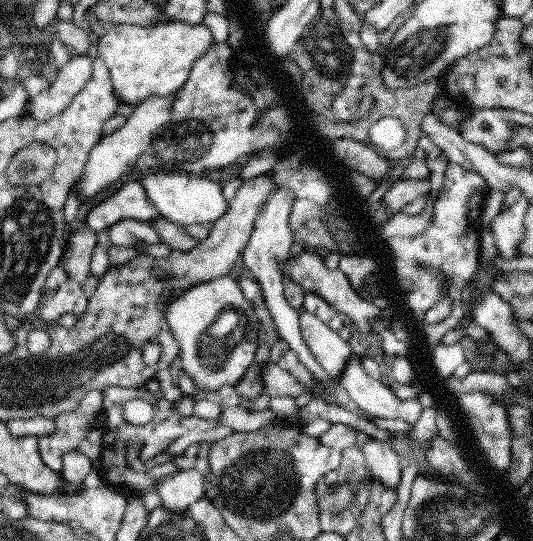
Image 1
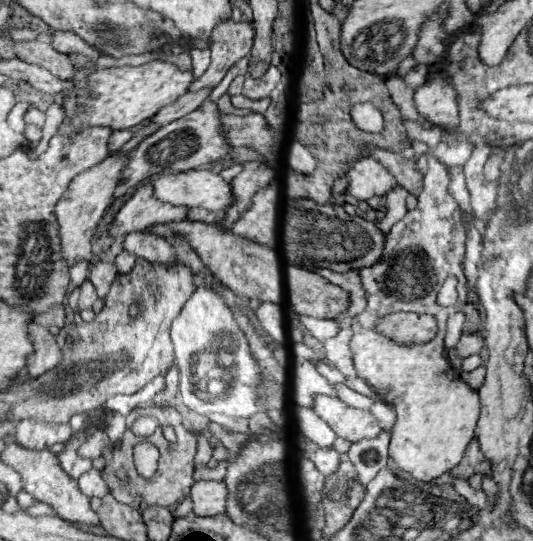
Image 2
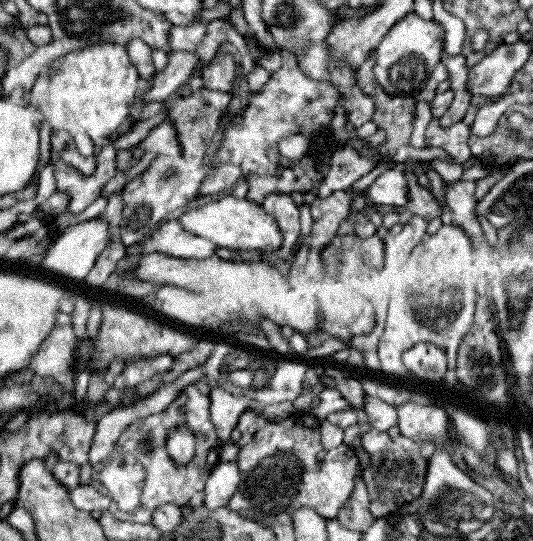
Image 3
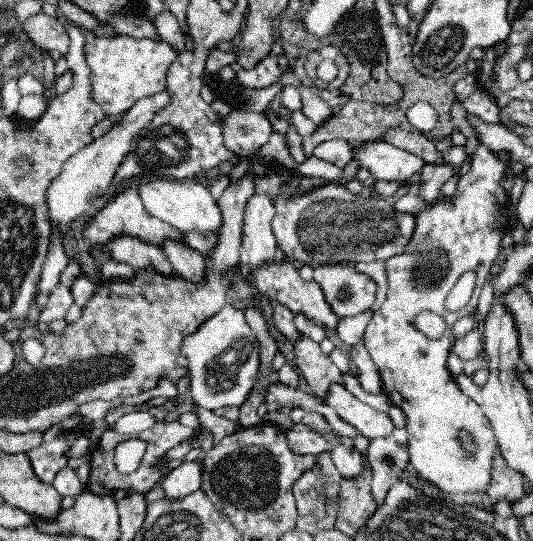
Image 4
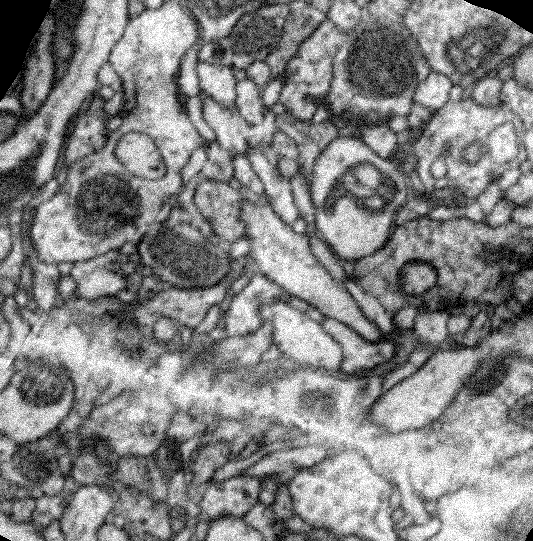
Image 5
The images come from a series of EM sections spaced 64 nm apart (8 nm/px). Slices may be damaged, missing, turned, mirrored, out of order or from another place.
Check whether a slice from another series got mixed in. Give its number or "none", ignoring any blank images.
none

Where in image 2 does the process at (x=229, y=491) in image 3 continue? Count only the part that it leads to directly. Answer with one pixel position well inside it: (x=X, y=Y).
(x=209, y=497)

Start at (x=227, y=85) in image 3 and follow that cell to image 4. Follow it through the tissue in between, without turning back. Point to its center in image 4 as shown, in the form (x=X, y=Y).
(x=268, y=0)

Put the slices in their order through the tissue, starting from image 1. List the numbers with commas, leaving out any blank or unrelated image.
1, 4, 2, 5, 3

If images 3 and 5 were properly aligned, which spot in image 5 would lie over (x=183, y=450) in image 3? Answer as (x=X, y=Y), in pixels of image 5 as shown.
(x=448, y=143)

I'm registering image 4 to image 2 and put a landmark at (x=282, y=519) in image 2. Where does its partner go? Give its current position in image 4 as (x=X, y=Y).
(x=241, y=498)

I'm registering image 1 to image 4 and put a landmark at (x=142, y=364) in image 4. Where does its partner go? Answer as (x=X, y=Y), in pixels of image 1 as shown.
(x=135, y=344)

